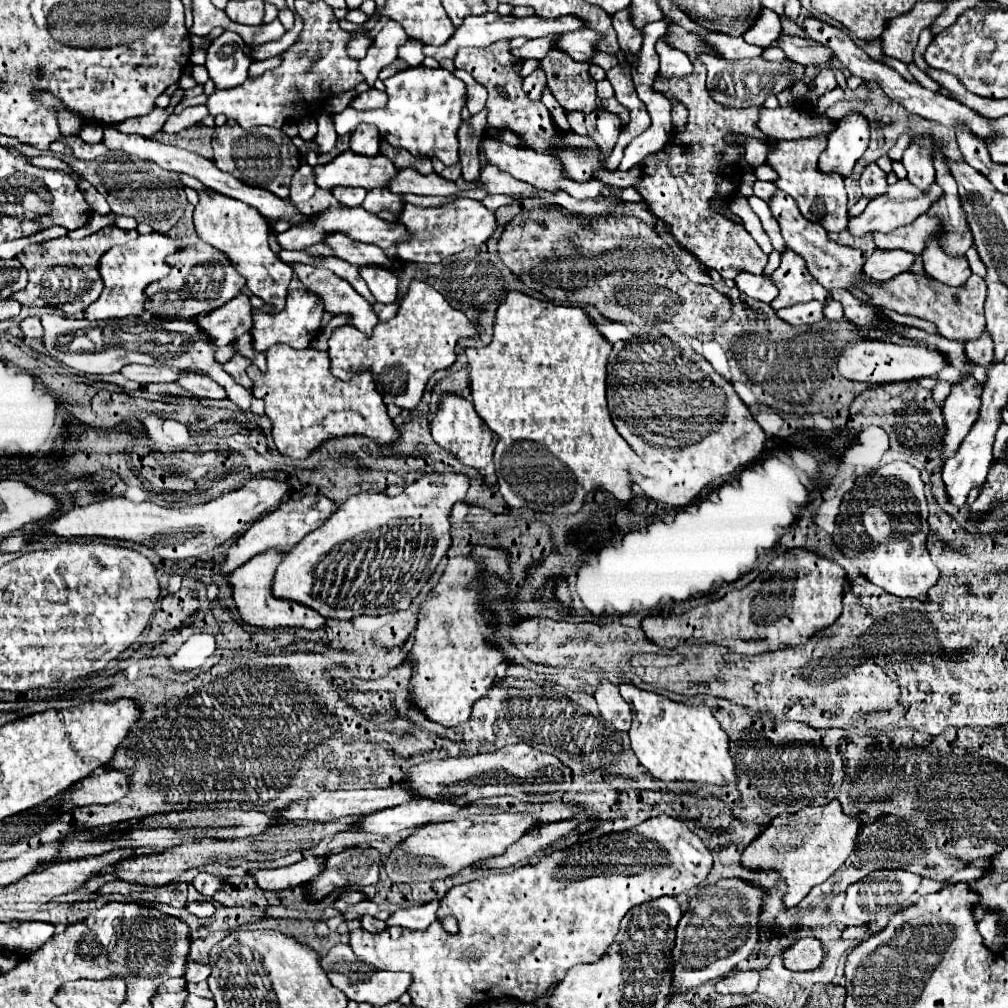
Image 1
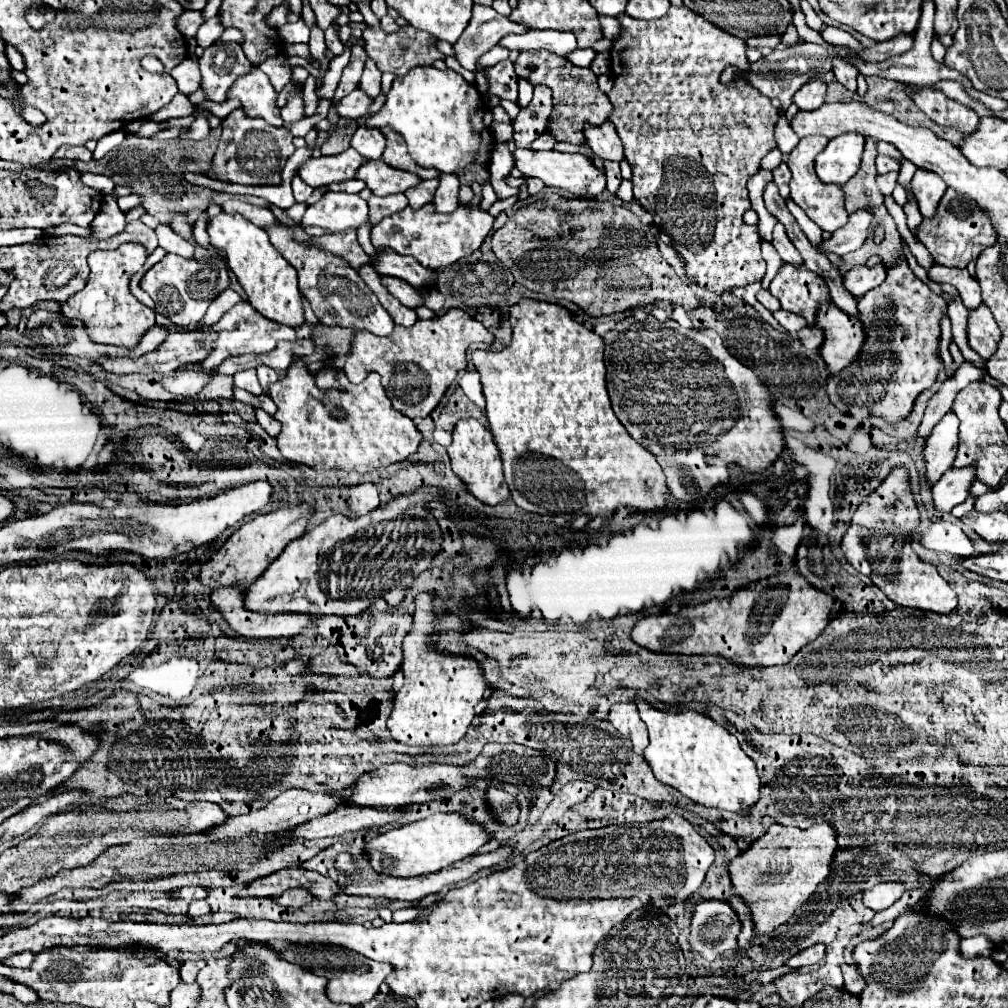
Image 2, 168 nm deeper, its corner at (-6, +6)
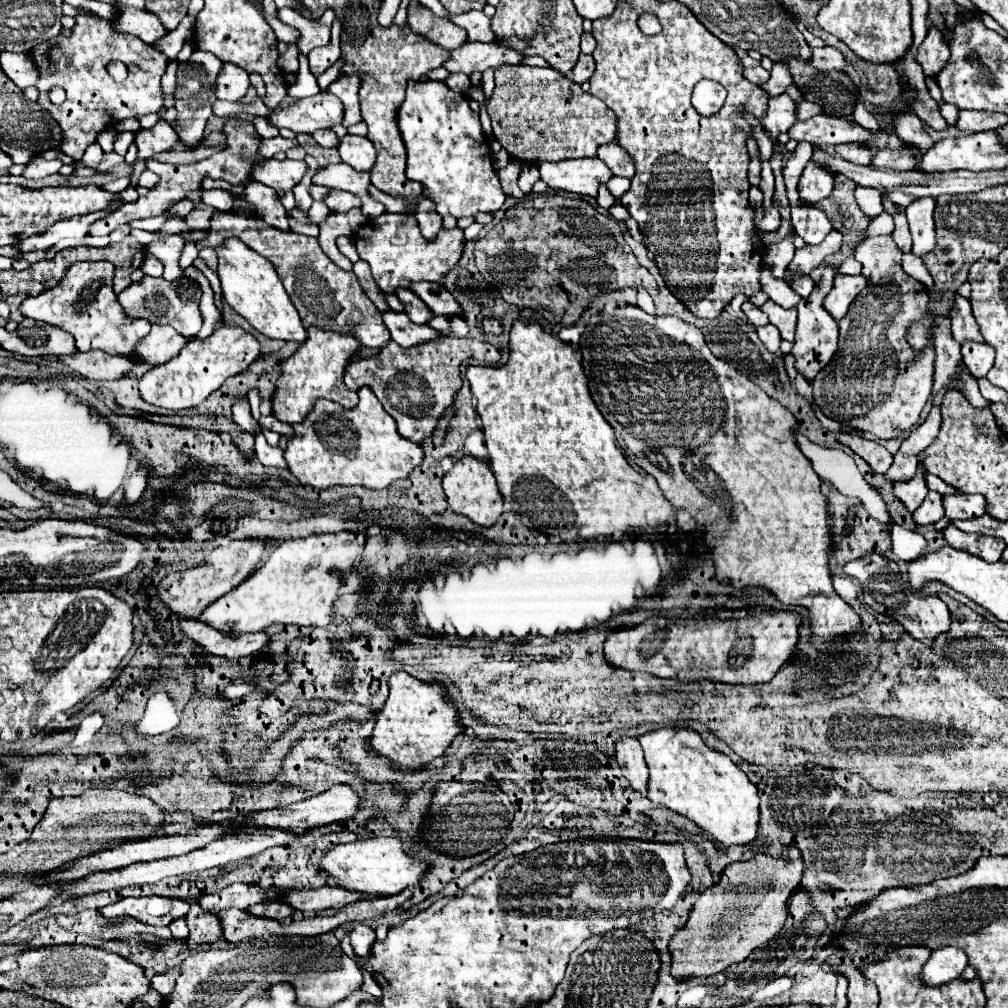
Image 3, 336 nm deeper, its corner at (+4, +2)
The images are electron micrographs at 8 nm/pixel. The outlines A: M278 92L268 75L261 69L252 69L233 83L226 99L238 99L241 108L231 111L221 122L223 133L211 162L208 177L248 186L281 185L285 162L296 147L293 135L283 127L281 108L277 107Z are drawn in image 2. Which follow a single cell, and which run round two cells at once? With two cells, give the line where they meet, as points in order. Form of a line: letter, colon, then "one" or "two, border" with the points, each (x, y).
A: two, border (241, 107), (250, 117), (260, 118), (275, 126), (282, 126)

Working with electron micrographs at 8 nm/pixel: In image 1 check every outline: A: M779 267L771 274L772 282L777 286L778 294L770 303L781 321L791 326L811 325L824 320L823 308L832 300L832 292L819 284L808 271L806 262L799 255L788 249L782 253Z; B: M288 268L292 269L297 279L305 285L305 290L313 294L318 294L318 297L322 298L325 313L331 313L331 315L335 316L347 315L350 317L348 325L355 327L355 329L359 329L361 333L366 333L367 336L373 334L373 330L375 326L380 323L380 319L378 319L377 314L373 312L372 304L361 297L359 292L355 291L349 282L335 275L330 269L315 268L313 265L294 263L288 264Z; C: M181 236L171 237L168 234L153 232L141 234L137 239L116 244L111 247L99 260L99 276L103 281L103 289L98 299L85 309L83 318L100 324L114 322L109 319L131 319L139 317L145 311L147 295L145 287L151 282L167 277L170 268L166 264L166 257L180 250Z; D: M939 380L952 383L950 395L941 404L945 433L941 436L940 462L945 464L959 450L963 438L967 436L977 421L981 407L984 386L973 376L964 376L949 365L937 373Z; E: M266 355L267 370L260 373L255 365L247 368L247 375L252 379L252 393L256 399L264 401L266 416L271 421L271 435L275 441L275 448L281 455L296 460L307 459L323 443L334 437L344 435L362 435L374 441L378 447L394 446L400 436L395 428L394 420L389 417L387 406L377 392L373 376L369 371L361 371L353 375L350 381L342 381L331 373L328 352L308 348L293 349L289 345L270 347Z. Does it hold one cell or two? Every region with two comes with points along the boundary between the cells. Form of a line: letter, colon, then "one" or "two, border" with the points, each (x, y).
A: two, border (824, 305), (818, 300), (813, 299), (780, 308), (776, 312)
B: one
C: one
D: one
E: one

